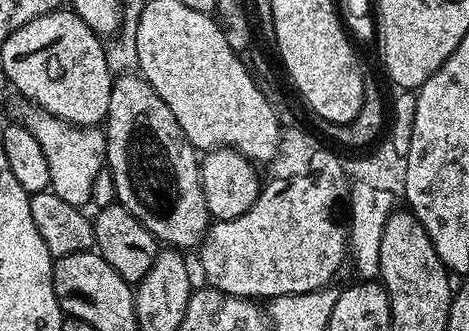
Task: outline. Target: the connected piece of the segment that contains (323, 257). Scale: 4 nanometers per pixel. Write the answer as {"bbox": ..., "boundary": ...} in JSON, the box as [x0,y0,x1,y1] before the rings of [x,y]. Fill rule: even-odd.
{"bbox":[198,147,350,299],"boundary":[[[320,147],[317,153],[312,158],[309,170],[306,171],[305,174],[291,176],[290,179],[271,178],[271,180],[269,180],[268,183],[268,186],[266,186],[265,184],[263,188],[259,190],[256,202],[254,202],[250,209],[246,211],[244,214],[238,215],[238,217],[234,219],[226,219],[225,221],[213,220],[211,224],[209,224],[208,231],[204,234],[204,240],[201,241],[198,246],[198,254],[200,253],[200,269],[202,272],[204,272],[205,279],[208,280],[205,282],[207,282],[207,284],[211,286],[211,288],[217,289],[218,291],[222,291],[223,293],[229,293],[230,295],[234,295],[235,297],[247,297],[249,299],[261,299],[260,297],[264,297],[263,299],[271,299],[273,297],[277,297],[278,295],[294,295],[295,293],[309,293],[310,291],[314,291],[315,289],[329,288],[329,286],[333,284],[332,280],[335,279],[336,272],[338,272],[339,269],[343,267],[344,261],[346,265],[346,258],[349,256],[350,253],[350,250],[348,248],[348,231],[347,228],[345,228],[346,221],[345,218],[342,216],[342,202],[345,200],[345,198],[349,196],[350,193],[350,181],[349,178],[346,176],[345,162],[340,162],[339,159],[336,158],[330,150],[326,149],[326,147]]]}

